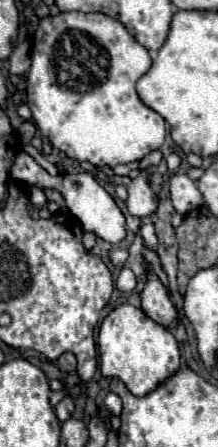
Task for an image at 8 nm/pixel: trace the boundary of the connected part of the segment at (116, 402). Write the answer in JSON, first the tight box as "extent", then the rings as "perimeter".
{"extent":[103,393,121,417],"perimeter":[[[109,393],[109,395],[105,397],[103,407],[105,407],[105,411],[109,413],[109,417],[113,417],[113,415],[121,415],[121,399],[119,399],[115,393]]]}

